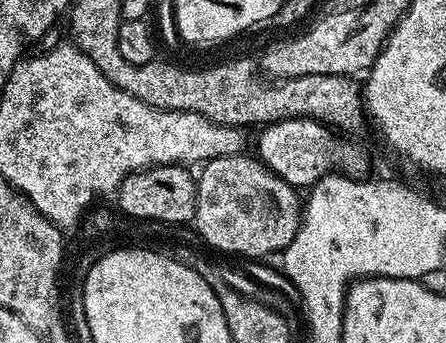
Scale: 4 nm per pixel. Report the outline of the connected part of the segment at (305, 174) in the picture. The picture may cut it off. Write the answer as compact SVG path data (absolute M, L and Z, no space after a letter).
M294 118L293 120L280 120L277 124L269 124L259 129L260 137L256 140L255 155L260 163L264 164L278 178L282 178L287 184L291 184L297 190L307 190L317 184L322 177L333 171L332 164L332 136L327 127L318 120L311 118Z

